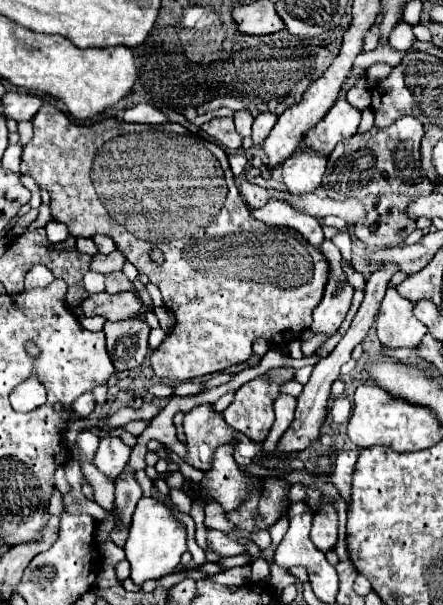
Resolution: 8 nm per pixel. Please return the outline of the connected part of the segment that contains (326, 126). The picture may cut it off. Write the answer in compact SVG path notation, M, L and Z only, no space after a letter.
M338 97L334 107L330 107L322 121L302 137L300 149L312 149L320 155L330 155L338 141L348 139L356 133L358 125L360 111L354 109L344 97Z

